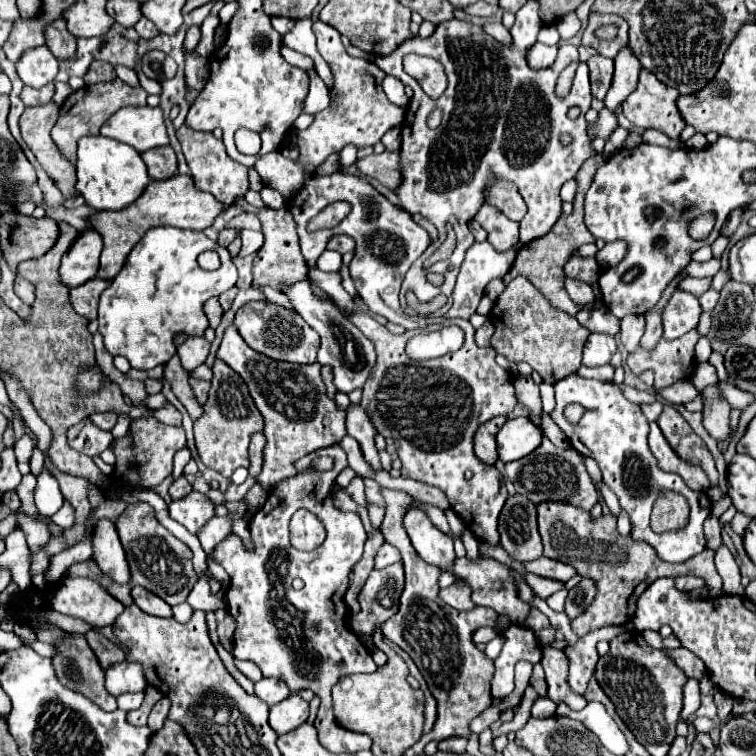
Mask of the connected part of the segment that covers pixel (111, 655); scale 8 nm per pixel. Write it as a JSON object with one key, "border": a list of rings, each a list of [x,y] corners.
{"border":[[[90,630],[90,632],[86,634],[86,642],[88,642],[90,648],[94,650],[94,654],[96,654],[96,658],[98,658],[98,662],[100,662],[102,668],[108,668],[110,664],[120,662],[120,660],[126,658],[124,648],[118,646],[116,642],[108,640],[106,636],[102,636],[98,630]]]}

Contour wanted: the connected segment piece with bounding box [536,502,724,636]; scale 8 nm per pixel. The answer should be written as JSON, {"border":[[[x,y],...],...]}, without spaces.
{"border":[[[542,502],[538,508],[538,528],[544,542],[544,556],[552,560],[560,560],[566,564],[572,564],[580,576],[592,576],[598,584],[596,600],[588,606],[582,616],[576,616],[571,621],[571,627],[578,636],[584,636],[586,632],[600,628],[600,626],[612,626],[612,624],[626,624],[634,616],[636,600],[640,594],[662,576],[698,576],[706,582],[706,590],[710,596],[724,594],[722,590],[722,578],[716,572],[714,566],[714,550],[706,548],[692,560],[686,560],[682,564],[666,564],[660,558],[656,558],[654,548],[650,548],[646,542],[634,540],[630,534],[620,536],[616,528],[616,516],[600,516],[596,522],[590,520],[590,514],[584,508],[578,508],[568,502]]]}

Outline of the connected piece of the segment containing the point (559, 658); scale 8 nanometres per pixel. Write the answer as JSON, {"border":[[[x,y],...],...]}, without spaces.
{"border":[[[542,644],[542,668],[546,672],[546,684],[548,684],[548,698],[556,704],[564,702],[572,710],[582,710],[586,706],[586,698],[582,694],[576,694],[568,686],[568,658],[562,650],[554,648],[552,644]]]}

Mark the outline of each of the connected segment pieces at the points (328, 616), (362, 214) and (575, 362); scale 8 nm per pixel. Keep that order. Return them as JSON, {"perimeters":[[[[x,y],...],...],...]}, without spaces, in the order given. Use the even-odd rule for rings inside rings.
{"perimeters":[[[[340,446],[316,450],[296,460],[294,466],[298,472],[278,482],[264,508],[250,520],[256,550],[248,554],[242,548],[242,540],[236,536],[232,536],[232,540],[224,540],[224,544],[216,548],[216,560],[224,564],[232,582],[226,592],[226,600],[230,614],[238,622],[234,634],[234,656],[240,660],[252,660],[264,676],[284,680],[292,692],[310,688],[316,696],[320,696],[320,716],[314,722],[320,744],[330,752],[356,754],[358,750],[370,750],[372,738],[368,734],[346,730],[336,722],[330,690],[342,676],[374,672],[378,668],[368,648],[348,630],[348,608],[344,604],[348,574],[362,558],[366,532],[356,512],[342,512],[334,506],[332,488],[336,476],[348,466],[346,452]],[[318,456],[332,456],[334,468],[328,472],[308,472],[306,466],[310,466],[310,462]],[[298,508],[308,508],[328,528],[328,538],[312,552],[296,550],[288,538],[288,522]],[[294,578],[304,580],[302,590],[292,588]],[[282,588],[286,602],[282,602]],[[312,624],[318,624],[320,630],[312,630]]],[[[308,174],[304,180],[304,186],[290,198],[288,210],[294,216],[296,230],[300,236],[300,248],[302,256],[306,258],[308,266],[312,268],[318,260],[318,256],[326,250],[330,238],[334,236],[330,230],[318,230],[318,232],[308,232],[306,222],[316,214],[316,210],[326,208],[332,202],[348,202],[352,206],[348,218],[340,222],[334,234],[348,234],[356,240],[356,252],[354,260],[350,264],[350,274],[354,278],[356,290],[360,298],[368,304],[368,308],[376,314],[382,314],[386,320],[402,324],[404,328],[420,328],[418,318],[410,318],[402,308],[398,306],[398,292],[400,284],[410,268],[410,264],[426,250],[430,244],[430,236],[424,232],[422,226],[418,226],[412,216],[406,210],[400,210],[394,206],[386,196],[382,196],[372,184],[368,184],[364,178],[356,174]]],[[[518,276],[506,286],[490,312],[490,320],[496,328],[492,348],[510,362],[528,362],[544,382],[556,384],[580,368],[582,346],[588,338],[588,330],[570,314],[554,308],[528,278]]]]}

